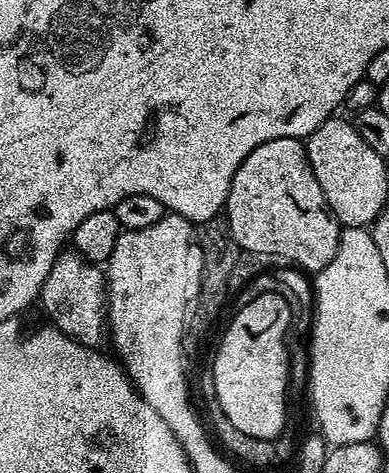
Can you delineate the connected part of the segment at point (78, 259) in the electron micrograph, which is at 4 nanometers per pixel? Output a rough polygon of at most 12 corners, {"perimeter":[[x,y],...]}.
{"perimeter":[[61,251],[40,287],[51,327],[91,348],[106,336],[106,276]]}

